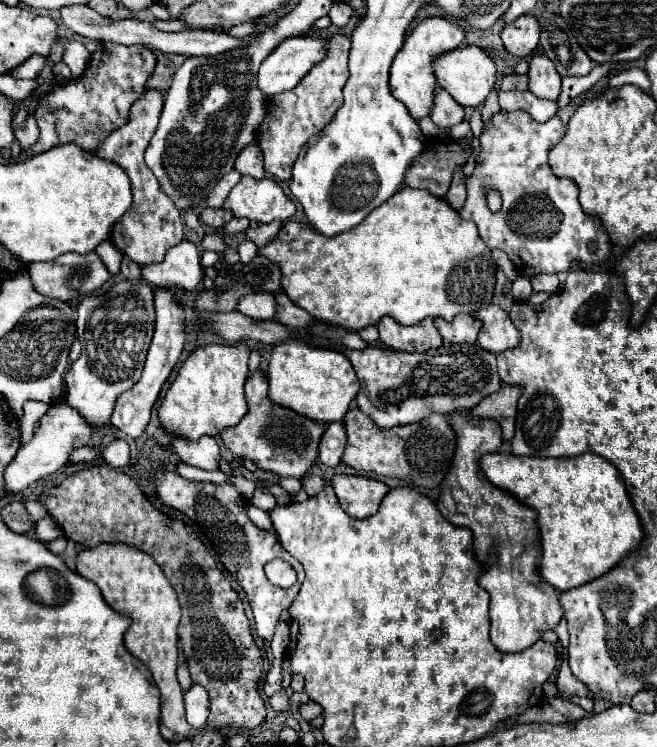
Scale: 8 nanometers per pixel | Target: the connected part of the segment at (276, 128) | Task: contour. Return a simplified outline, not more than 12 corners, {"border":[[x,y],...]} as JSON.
{"border":[[351,41],[295,89],[269,99],[259,127],[265,169],[289,181],[309,141],[341,107]]}

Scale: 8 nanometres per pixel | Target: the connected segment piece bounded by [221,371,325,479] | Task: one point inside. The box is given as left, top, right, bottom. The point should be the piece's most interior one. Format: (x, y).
(276, 439)

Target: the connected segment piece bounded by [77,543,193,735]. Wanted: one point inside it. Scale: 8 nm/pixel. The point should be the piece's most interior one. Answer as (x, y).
(131, 582)

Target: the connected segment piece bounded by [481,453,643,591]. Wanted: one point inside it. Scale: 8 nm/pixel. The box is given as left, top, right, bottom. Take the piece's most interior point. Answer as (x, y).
(587, 522)

